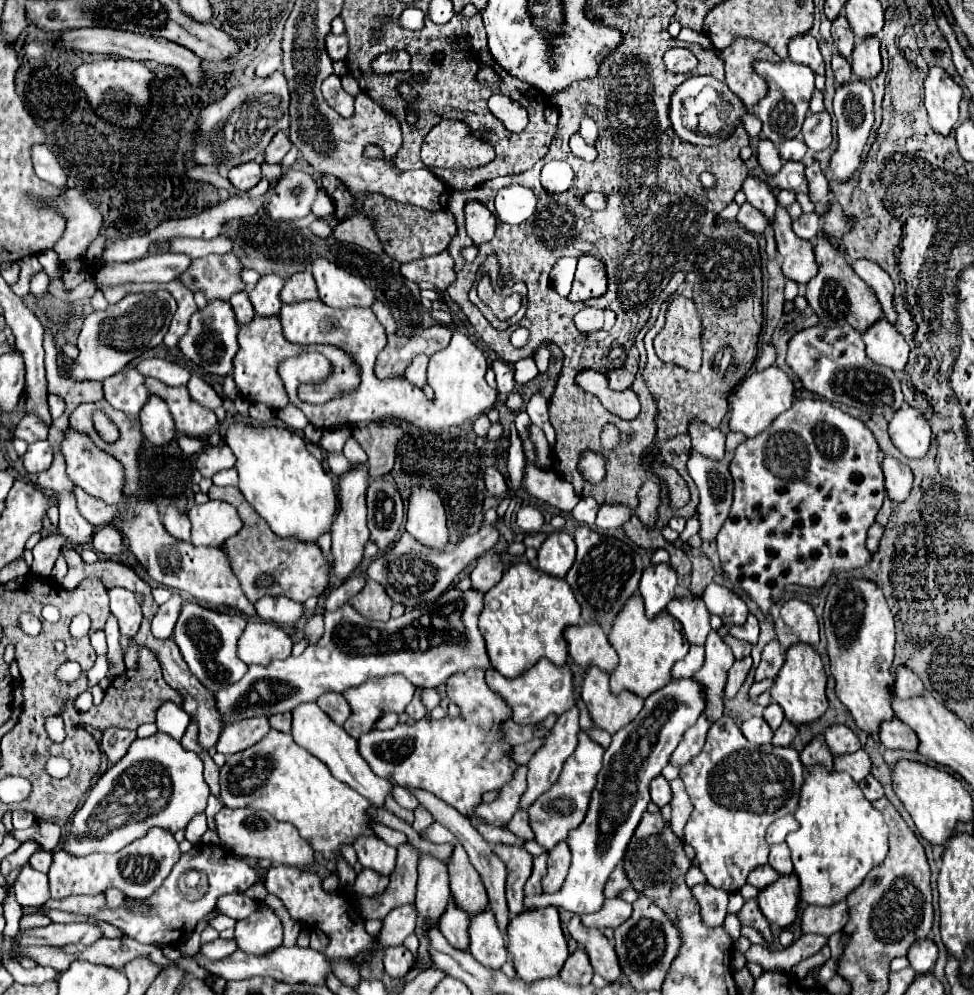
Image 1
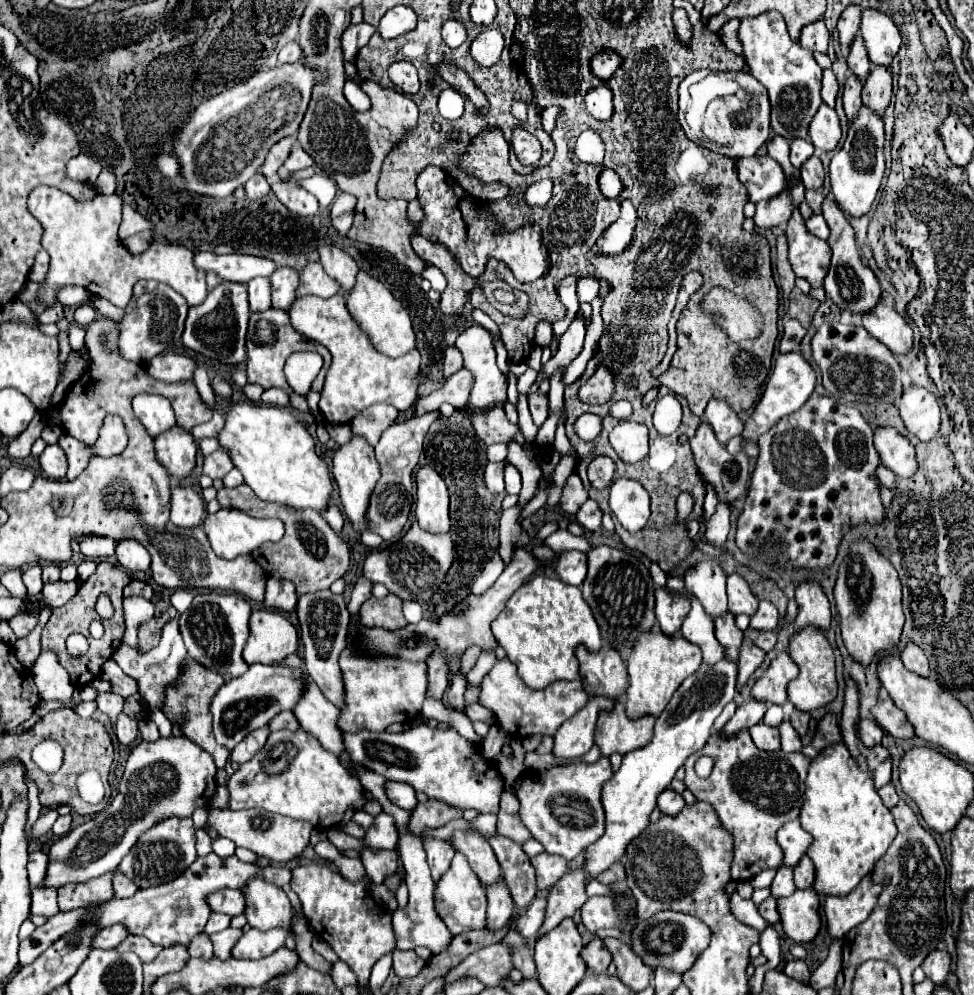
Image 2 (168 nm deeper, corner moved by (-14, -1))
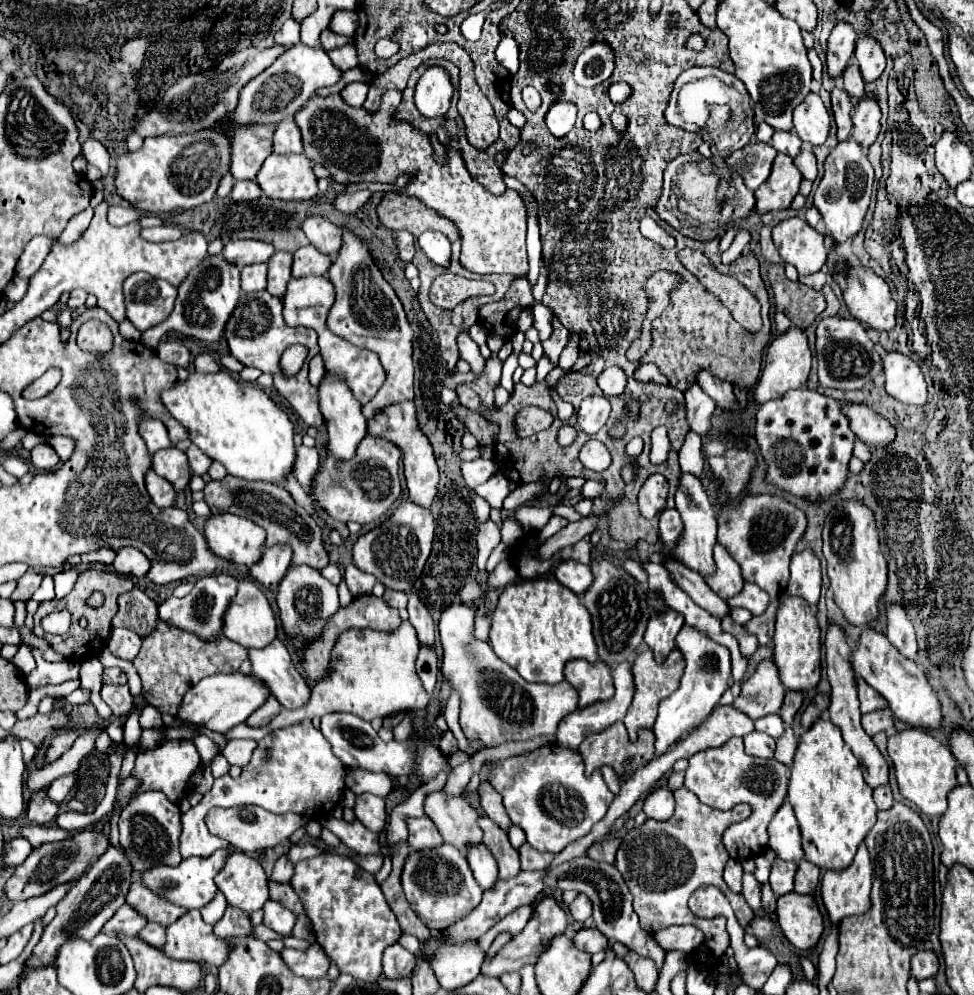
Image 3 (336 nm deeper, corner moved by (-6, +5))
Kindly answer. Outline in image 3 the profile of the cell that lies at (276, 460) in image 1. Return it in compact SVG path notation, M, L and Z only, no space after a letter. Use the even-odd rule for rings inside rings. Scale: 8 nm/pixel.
M230 372L198 374L176 380L172 388L160 392L166 410L188 430L188 438L212 460L224 464L228 474L282 482L294 464L294 426L288 416L254 384L236 380Z

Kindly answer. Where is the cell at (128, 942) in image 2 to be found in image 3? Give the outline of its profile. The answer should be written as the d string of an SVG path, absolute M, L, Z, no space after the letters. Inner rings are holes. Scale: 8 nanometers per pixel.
M150 922L146 928L140 930L138 936L140 936L142 940L146 940L146 942L148 942L150 946L154 946L154 948L162 948L164 942L166 942L166 928L160 926L160 924L156 924L156 922Z

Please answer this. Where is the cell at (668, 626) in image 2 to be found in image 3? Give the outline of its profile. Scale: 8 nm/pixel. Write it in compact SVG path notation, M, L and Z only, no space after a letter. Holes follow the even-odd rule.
M674 610L658 614L648 622L644 640L650 646L650 650L654 652L656 662L664 662L664 658L674 650L674 646L676 646L674 638L682 630L682 626L684 626L684 618L682 618L682 614L678 614Z

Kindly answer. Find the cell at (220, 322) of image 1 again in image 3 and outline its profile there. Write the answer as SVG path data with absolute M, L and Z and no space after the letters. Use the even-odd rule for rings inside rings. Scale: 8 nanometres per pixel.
M222 254L206 256L200 262L200 266L196 266L196 270L192 270L192 274L188 274L188 278L184 278L184 282L178 286L178 298L176 298L172 314L160 326L154 326L152 330L142 332L142 344L154 350L166 332L180 332L184 336L192 336L208 344L218 342L220 336L224 334L224 324L228 322L232 310L238 304L240 292L242 290L240 290L238 266L224 262Z

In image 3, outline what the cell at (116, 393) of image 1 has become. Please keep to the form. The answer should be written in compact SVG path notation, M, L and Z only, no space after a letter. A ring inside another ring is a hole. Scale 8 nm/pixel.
M144 418L140 424L140 434L142 434L150 454L156 454L158 450L172 446L168 432L166 432L166 426L156 418Z

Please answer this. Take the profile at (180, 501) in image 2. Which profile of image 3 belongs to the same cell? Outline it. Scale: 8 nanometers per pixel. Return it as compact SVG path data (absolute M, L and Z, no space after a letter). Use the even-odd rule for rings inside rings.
M148 470L146 476L144 476L144 482L146 482L146 490L148 490L152 502L158 508L168 508L168 506L174 504L176 492L172 490L172 484L168 480L160 478L154 470Z

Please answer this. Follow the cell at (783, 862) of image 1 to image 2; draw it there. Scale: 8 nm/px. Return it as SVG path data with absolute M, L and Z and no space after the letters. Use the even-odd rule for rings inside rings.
M802 856L800 864L796 864L794 882L796 882L796 888L810 888L812 886L812 882L814 882L814 866L812 866L812 860L808 856Z

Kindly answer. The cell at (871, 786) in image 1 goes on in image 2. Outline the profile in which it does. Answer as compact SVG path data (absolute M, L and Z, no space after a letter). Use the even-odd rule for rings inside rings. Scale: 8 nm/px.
M886 784L884 788L880 788L878 794L880 794L882 802L884 802L888 808L894 808L894 806L898 804L898 794L896 794L896 790L894 790L892 784Z

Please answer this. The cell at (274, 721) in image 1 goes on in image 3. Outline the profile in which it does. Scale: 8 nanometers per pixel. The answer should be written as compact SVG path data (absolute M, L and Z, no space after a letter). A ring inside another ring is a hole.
M270 694L268 696L268 702L264 702L264 706L260 706L260 710L254 710L250 716L248 716L248 720L246 720L246 724L248 726L266 726L278 712L282 710L282 706L280 706L280 702Z

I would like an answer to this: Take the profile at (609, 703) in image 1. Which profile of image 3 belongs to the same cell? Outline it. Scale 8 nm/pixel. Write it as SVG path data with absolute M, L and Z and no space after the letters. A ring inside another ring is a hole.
M616 722L608 730L584 738L580 744L580 754L588 776L602 766L610 766L618 776L622 776L624 764L630 764L632 770L636 770L654 758L654 732L640 730L638 740L630 742L624 724Z

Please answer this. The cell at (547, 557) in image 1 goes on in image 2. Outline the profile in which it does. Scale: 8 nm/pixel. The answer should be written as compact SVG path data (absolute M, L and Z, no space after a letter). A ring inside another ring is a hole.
M566 550L558 554L554 562L554 572L558 574L558 578L572 586L580 586L584 582L586 568L588 568L588 558L580 550Z

